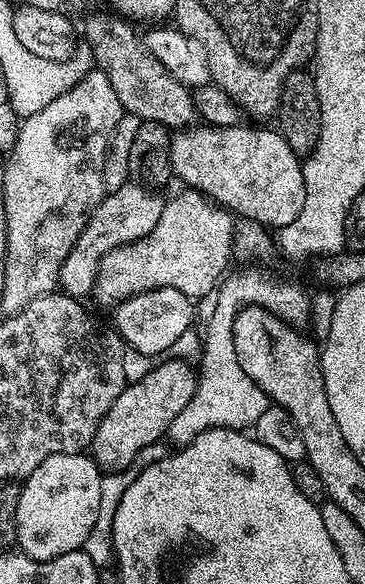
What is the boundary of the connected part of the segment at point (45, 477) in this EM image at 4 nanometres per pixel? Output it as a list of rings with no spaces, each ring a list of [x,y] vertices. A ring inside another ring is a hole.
[[[87,453],[46,456],[20,486],[16,513],[19,553],[45,562],[81,549],[97,519],[101,475],[101,467]]]

